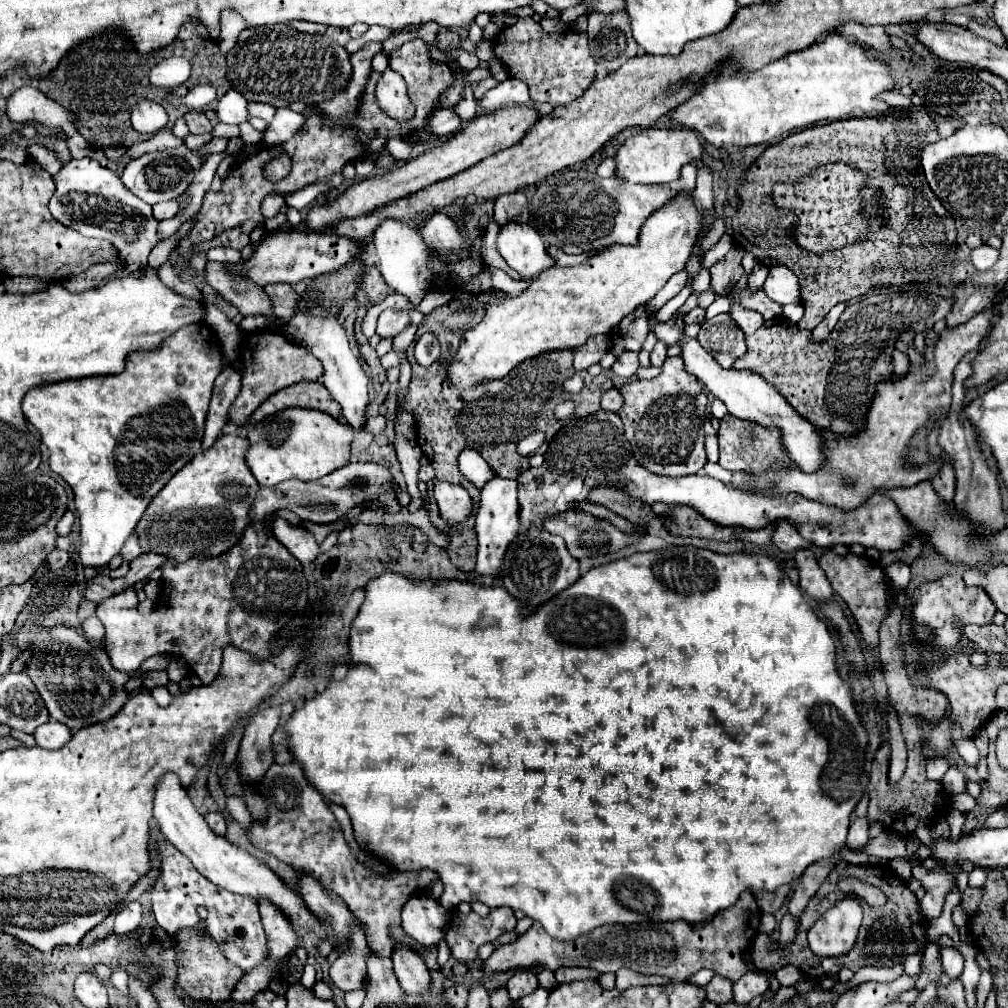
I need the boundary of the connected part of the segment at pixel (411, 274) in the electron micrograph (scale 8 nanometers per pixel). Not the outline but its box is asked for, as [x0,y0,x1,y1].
[372,221,434,305]

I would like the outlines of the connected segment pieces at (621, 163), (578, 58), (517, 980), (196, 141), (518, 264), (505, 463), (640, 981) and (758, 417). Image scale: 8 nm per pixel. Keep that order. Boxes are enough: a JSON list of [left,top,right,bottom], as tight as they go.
[[616,129,704,183],[494,17,596,105],[508,971,538,1001],[184,133,212,149],[496,223,552,279],[402,311,576,487],[616,969,666,991],[650,315,826,473]]

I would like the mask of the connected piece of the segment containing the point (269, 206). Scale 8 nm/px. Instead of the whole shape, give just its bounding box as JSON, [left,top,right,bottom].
[262,195,286,217]

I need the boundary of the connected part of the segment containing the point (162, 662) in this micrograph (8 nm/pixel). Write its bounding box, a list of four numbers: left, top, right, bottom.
[142,655,168,671]

